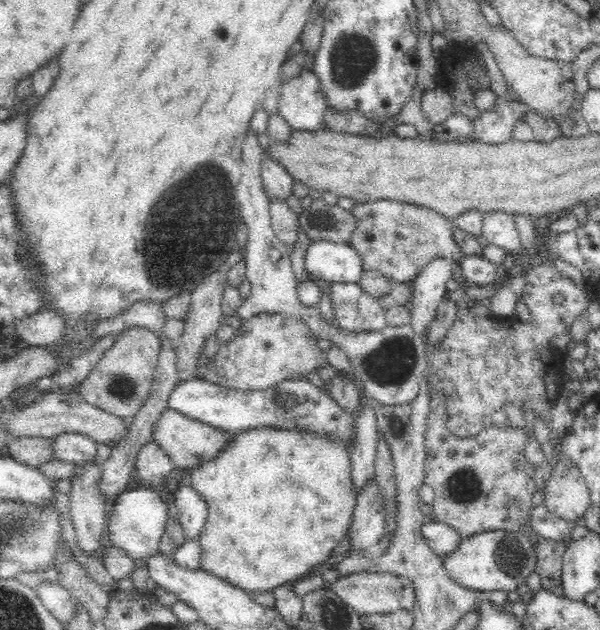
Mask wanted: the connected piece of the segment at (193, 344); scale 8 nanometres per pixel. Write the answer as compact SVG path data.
M237 249L232 250L232 253L228 255L228 258L221 265L219 271L209 274L203 285L197 287L197 289L190 293L191 302L184 317L184 332L180 337L179 343L174 347L175 350L175 362L177 362L177 376L179 376L179 382L186 382L197 378L198 363L201 361L203 346L205 342L215 336L217 329L223 323L222 317L222 297L223 291L226 289L227 272L233 265L241 261L241 256Z

